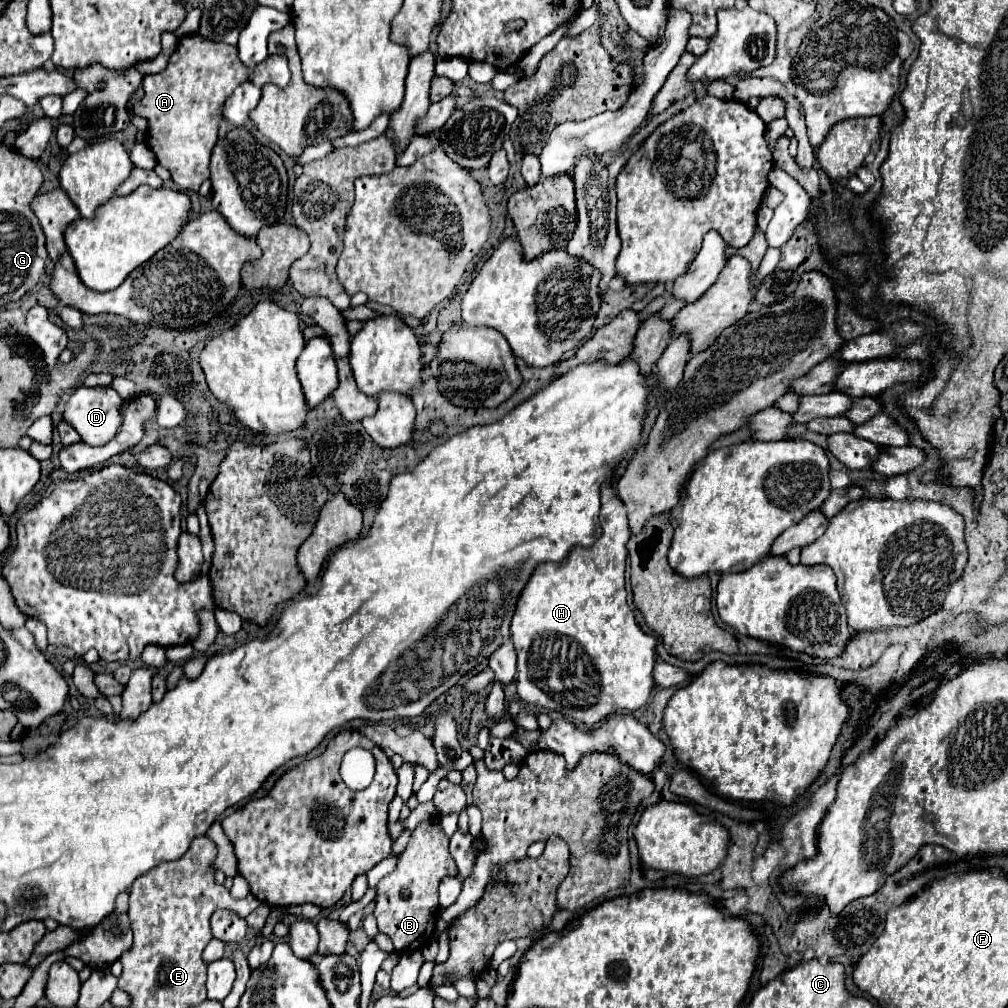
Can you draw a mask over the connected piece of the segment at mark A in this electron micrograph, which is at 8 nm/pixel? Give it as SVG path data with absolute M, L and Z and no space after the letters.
M192 34L178 40L166 70L144 76L144 98L134 100L132 106L138 116L150 122L146 142L180 190L198 190L210 178L210 156L216 146L216 130L224 120L224 102L244 82L252 82L258 88L264 84L286 88L290 84L288 60L282 54L274 54L256 68L248 68L238 58L236 46Z

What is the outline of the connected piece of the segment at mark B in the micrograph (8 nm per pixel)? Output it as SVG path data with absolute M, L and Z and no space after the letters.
M430 820L420 824L400 854L398 866L392 874L384 876L378 882L376 910L374 916L378 920L378 930L388 934L394 942L394 950L416 952L424 948L434 938L434 922L438 910L438 884L444 876L456 876L454 860L448 854L448 836L442 832L438 820Z

